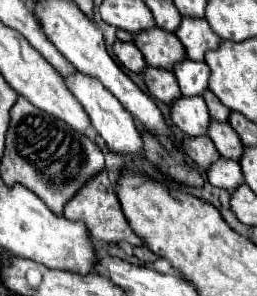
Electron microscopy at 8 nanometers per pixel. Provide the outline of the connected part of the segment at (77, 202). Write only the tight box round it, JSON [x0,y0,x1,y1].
[65,170,143,246]

